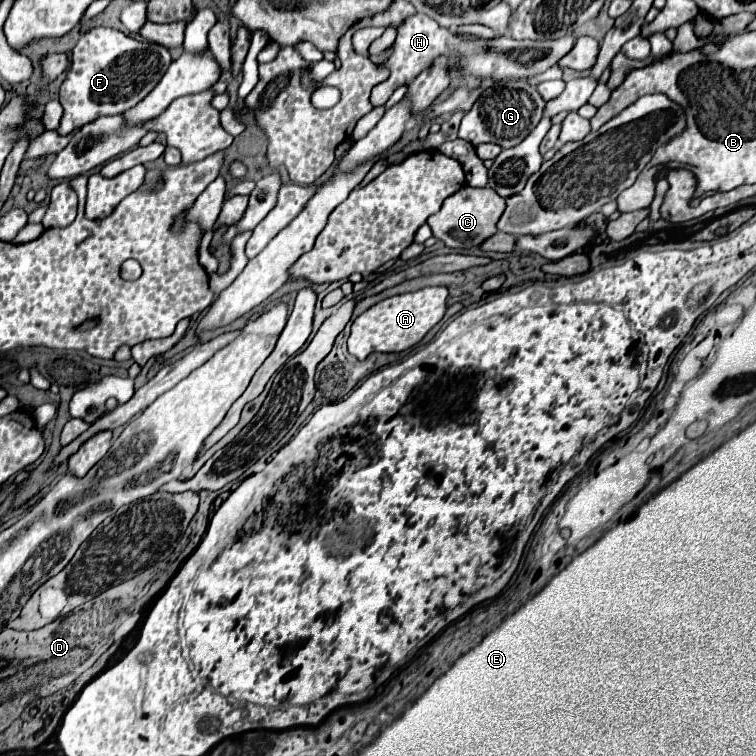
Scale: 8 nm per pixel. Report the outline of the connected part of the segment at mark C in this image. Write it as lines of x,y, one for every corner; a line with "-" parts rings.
464,186
456,194
452,194
448,200
444,200
440,212
430,216
428,224
434,232
434,236
438,240
442,240
448,248
460,248
460,250
478,248
484,240
488,240
490,236
496,234
496,222
500,220
504,208
506,208
504,198
496,196
496,192
492,192
492,188

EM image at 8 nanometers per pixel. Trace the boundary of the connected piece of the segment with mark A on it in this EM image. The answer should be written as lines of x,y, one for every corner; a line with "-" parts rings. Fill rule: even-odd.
436,286
392,296
374,304
370,310
360,314
352,322
348,352
358,360
364,360
370,352
402,352
416,346
428,334
428,330
444,318
446,298
448,298
448,288

